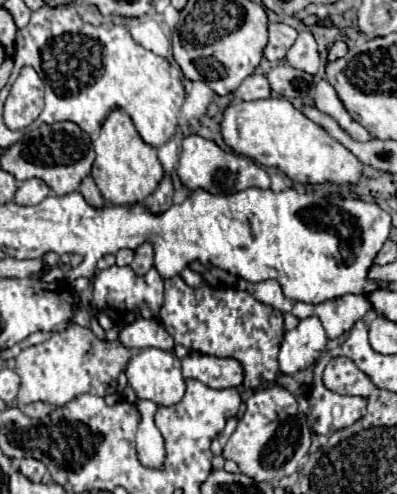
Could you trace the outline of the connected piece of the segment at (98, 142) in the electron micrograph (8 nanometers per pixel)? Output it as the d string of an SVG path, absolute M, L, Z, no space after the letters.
M112 110L110 116L104 120L98 138L94 140L96 160L92 166L92 178L96 180L98 190L102 192L106 202L116 206L138 204L158 188L160 180L164 178L162 164L158 160L158 150L146 144L140 134L136 132L132 118L122 110Z

